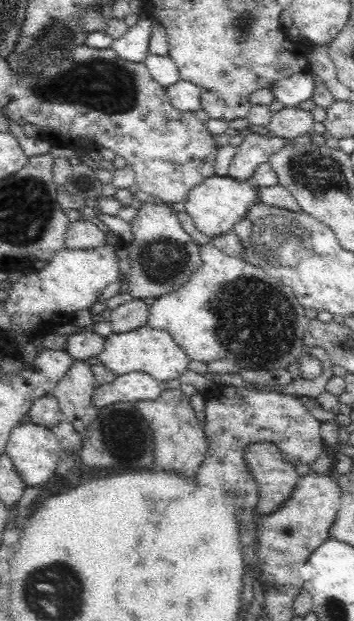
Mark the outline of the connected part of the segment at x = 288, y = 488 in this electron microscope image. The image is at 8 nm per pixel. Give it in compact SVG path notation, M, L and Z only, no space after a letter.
M261 442L245 448L243 463L257 483L257 516L275 513L289 499L297 484L295 466L282 457L278 446Z

